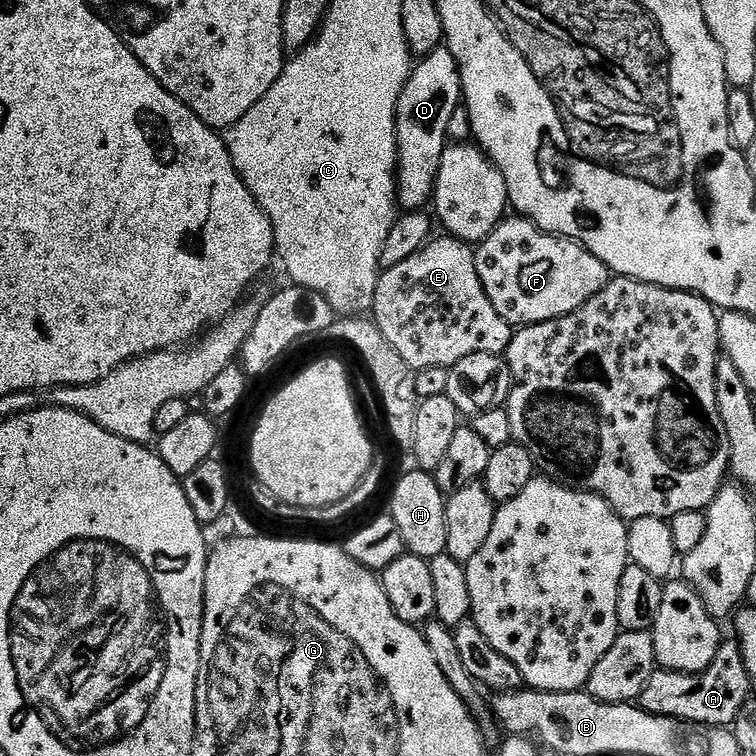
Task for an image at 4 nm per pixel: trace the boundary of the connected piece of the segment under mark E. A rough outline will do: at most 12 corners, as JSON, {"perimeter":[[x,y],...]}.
{"perimeter":[[433,239],[383,269],[371,319],[416,372],[504,356],[476,254]]}

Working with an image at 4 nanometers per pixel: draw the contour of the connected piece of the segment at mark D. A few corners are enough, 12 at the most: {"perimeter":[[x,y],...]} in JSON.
{"perimeter":[[446,46],[413,67],[396,111],[396,198],[433,199],[461,107]]}

